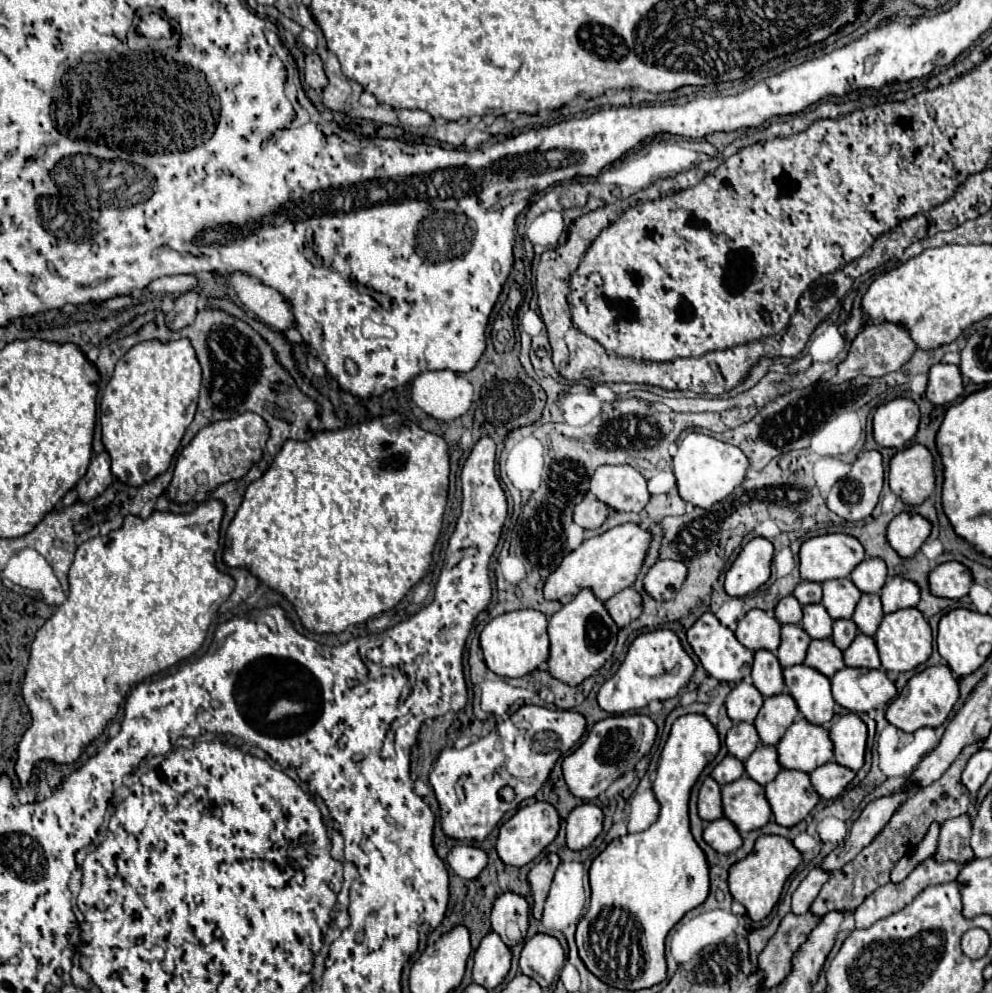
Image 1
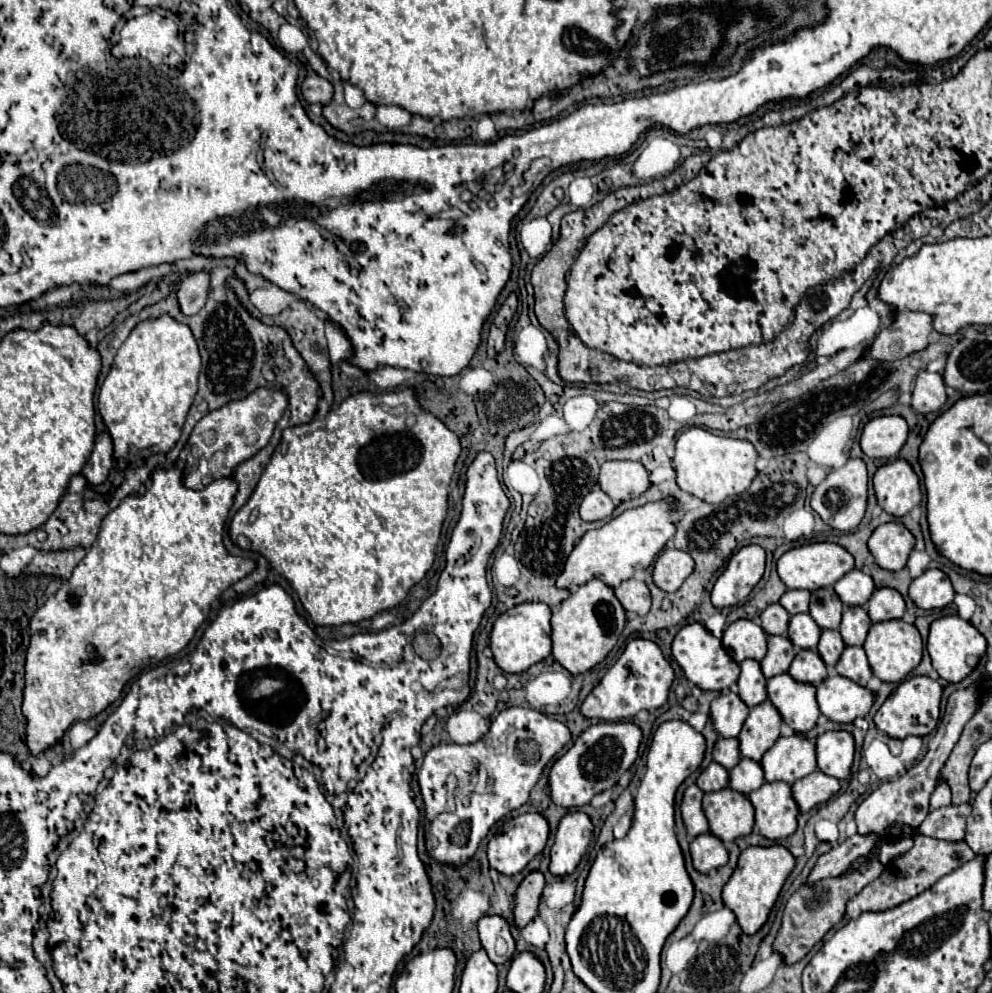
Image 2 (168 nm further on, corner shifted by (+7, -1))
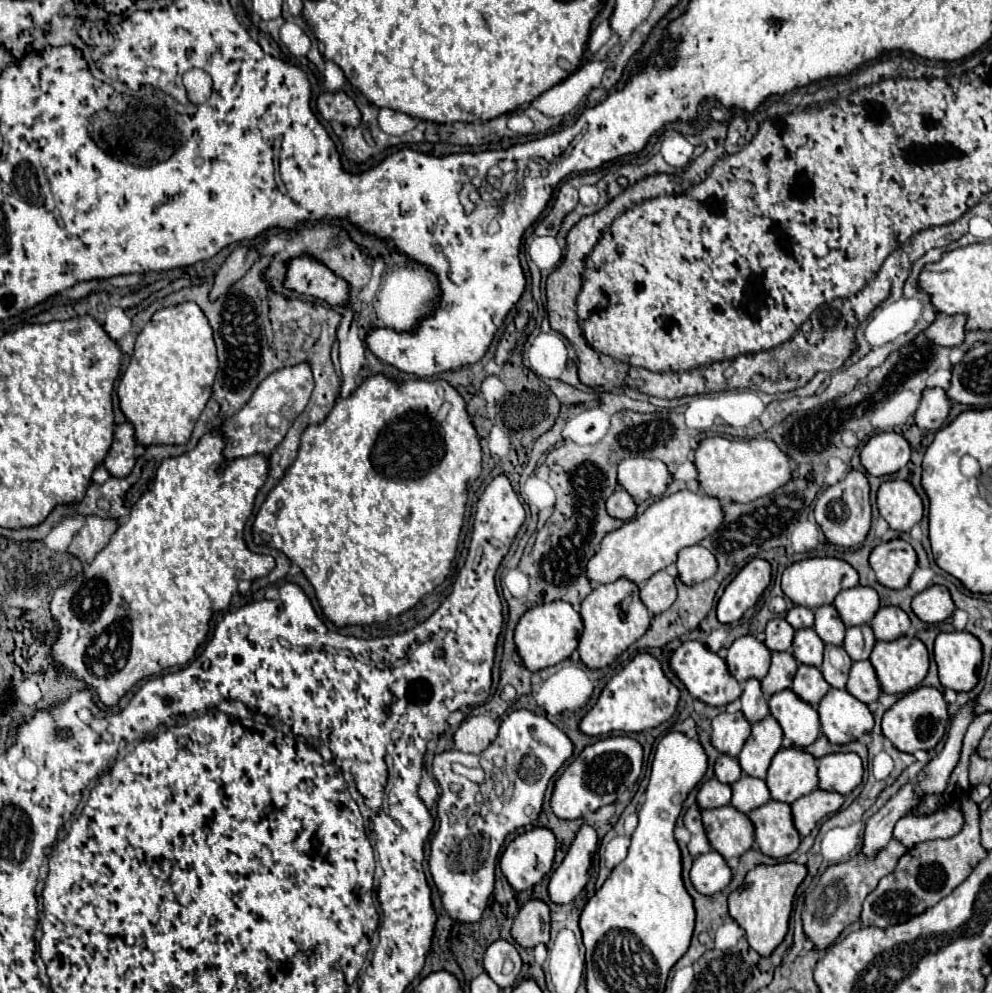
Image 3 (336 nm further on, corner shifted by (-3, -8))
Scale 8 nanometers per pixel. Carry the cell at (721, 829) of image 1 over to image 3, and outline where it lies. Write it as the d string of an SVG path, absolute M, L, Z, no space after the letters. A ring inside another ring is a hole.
M712 850L708 854L700 854L700 858L694 860L690 880L698 892L712 896L714 892L720 892L730 884L732 870L728 868L726 860L716 854L716 850Z

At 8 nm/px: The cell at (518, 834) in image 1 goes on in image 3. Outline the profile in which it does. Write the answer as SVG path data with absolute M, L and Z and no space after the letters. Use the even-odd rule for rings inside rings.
M532 828L516 836L500 856L500 870L514 890L530 890L550 872L556 836L548 828Z

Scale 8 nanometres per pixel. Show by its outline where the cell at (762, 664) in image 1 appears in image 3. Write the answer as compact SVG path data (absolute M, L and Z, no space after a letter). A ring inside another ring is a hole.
M748 678L742 684L742 688L744 688L744 692L742 692L740 700L742 700L742 712L744 712L746 720L754 724L754 722L766 718L770 714L770 710L768 710L768 698L764 698L760 680Z

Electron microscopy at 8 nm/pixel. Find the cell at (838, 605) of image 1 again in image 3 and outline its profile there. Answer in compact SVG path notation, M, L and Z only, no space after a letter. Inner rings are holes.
M824 604L824 606L818 606L814 610L814 614L816 614L814 630L824 640L824 644L842 644L846 626L844 626L838 610L832 604Z

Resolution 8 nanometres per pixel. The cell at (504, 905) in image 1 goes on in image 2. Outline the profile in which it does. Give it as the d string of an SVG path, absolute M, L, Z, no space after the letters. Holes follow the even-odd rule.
M486 915L486 917L482 917L478 921L478 935L480 935L480 943L482 943L484 951L488 953L490 961L494 965L500 965L500 963L506 963L506 961L512 959L516 941L512 939L510 927L508 927L508 923L502 917L498 917L498 915ZM498 939L506 941L506 945L508 945L508 953L506 955L498 955L496 953L496 941Z

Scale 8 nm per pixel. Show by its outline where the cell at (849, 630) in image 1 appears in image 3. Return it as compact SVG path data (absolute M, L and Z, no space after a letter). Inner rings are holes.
M826 646L824 664L820 666L820 670L832 688L846 686L850 666L852 666L852 658L848 658L848 652L842 646Z

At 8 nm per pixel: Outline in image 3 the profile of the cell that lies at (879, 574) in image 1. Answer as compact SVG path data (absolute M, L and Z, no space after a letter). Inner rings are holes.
M854 586L842 590L834 598L834 606L846 626L860 626L874 618L876 610L880 608L880 598L870 586Z

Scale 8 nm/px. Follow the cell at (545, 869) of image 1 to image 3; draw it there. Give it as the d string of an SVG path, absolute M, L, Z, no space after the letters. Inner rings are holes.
M528 900L512 926L512 936L520 946L536 946L550 938L550 908L542 900Z

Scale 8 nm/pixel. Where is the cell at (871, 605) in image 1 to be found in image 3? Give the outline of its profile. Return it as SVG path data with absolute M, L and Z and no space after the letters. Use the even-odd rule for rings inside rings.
M868 624L864 626L852 626L846 630L846 638L844 638L844 648L850 654L852 660L866 660L870 658L872 646L876 644L874 632Z

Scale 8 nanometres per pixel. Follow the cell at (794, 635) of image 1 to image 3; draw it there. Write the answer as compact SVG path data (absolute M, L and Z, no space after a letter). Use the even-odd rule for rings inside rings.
M772 652L772 666L770 672L762 678L762 690L764 694L772 696L780 690L786 690L792 686L792 678L796 674L798 662L792 652Z

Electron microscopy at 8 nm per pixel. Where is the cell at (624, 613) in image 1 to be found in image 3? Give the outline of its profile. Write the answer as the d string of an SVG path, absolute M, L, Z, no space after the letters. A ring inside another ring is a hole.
M664 570L656 572L650 580L646 580L640 586L640 600L644 606L656 616L662 614L670 604L676 600L676 588L674 588L674 578L668 576Z

